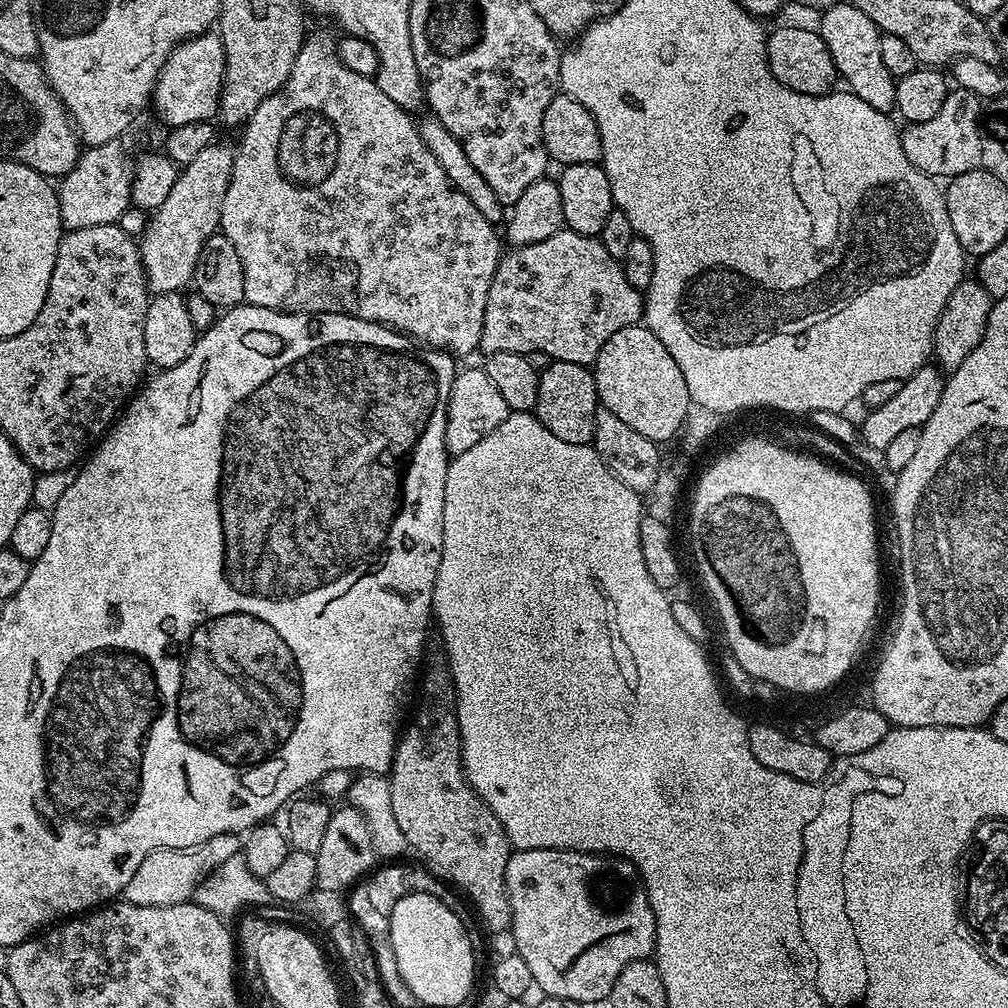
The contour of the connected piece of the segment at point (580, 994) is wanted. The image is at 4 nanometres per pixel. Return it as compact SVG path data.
M561 848L516 850L513 851L512 856L506 862L506 894L512 911L510 935L512 935L513 942L516 943L515 955L520 956L522 962L526 962L526 967L530 969L530 974L532 975L533 985L537 989L541 988L541 993L544 996L566 998L574 1001L577 1006L596 1004L599 1000L607 1001L611 997L612 987L618 978L618 974L622 974L622 970L626 970L626 966L630 966L630 962L649 959L656 951L654 910L648 901L648 893L644 891L640 874L629 860L607 854L575 852L574 850L562 850Z

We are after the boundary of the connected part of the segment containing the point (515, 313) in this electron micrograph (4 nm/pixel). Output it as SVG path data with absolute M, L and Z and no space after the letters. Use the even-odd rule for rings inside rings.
M561 230L542 238L542 242L522 244L500 257L490 294L486 294L486 312L482 314L482 338L479 351L484 356L499 352L542 351L562 362L595 365L602 346L618 330L641 323L644 296L626 280L624 265L602 246L599 238Z

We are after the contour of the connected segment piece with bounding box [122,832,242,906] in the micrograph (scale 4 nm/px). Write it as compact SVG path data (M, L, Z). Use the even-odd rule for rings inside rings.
M237 833L218 834L198 846L189 848L159 848L142 858L138 870L126 882L122 896L134 906L174 906L189 903L195 897L196 887L226 858L241 855L242 840Z

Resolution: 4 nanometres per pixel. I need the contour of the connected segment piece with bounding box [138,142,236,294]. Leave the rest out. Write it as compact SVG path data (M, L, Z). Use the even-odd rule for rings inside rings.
M213 142L206 146L206 150L200 151L194 162L180 168L180 174L166 197L166 202L162 202L162 206L155 208L148 216L148 225L144 228L144 233L138 237L138 247L149 293L180 292L187 284L193 283L202 250L208 239L217 235L220 227L222 198L226 198L226 186L230 182L235 157L233 145Z

